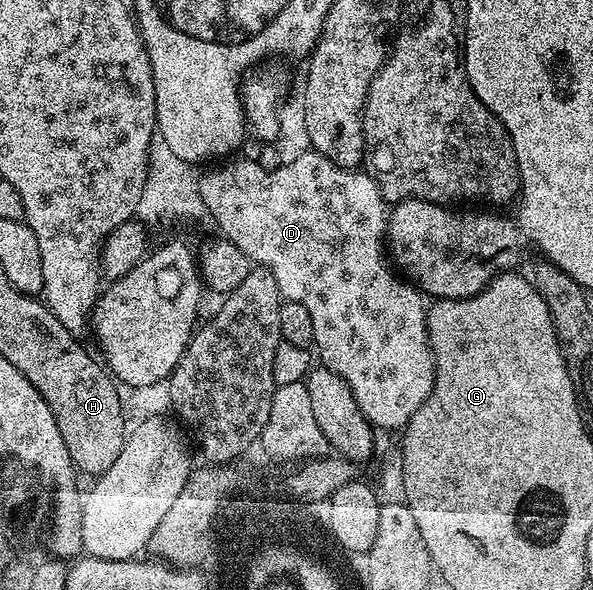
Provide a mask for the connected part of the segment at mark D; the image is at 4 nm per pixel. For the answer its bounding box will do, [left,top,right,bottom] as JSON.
[199,151,436,430]

